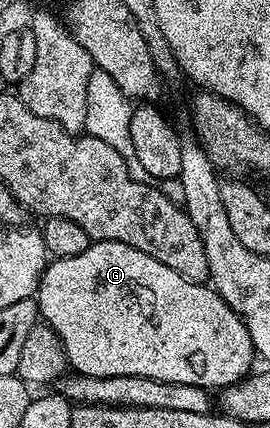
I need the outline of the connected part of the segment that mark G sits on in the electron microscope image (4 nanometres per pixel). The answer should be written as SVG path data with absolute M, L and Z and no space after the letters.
M98 240L89 243L82 254L74 254L74 258L56 258L45 268L40 287L34 297L40 306L40 320L49 324L58 334L62 346L66 350L68 367L71 371L81 372L87 376L121 376L122 374L138 374L142 378L154 378L162 382L186 382L186 386L198 386L209 390L219 390L237 384L253 371L254 349L252 339L238 314L230 310L230 306L217 293L215 288L204 282L190 280L178 270L170 270L158 258L150 258L143 250L134 250L134 246L126 246L126 242L110 242Z

